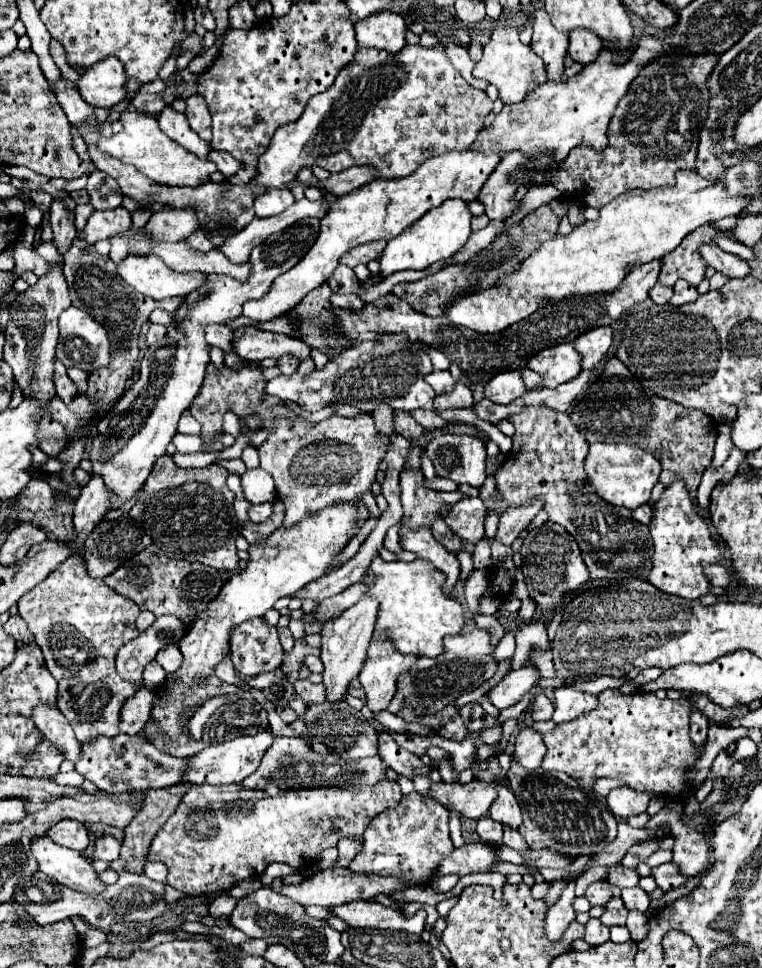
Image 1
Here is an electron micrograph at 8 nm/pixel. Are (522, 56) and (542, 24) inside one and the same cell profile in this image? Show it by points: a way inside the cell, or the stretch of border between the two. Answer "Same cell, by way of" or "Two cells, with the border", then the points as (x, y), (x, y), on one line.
Two cells, with the border (529, 46), (531, 47), (531, 50), (535, 52), (535, 54), (539, 56), (541, 60), (543, 60), (544, 67), (547, 73), (547, 81)

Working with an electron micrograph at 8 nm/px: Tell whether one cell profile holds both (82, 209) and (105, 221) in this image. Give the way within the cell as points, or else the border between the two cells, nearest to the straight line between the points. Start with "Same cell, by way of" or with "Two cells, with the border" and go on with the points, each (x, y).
Two cells, with the border (79, 232), (82, 231), (82, 229), (85, 227), (85, 224), (87, 223), (89, 216), (91, 216), (91, 214), (93, 214), (93, 212), (96, 211)

